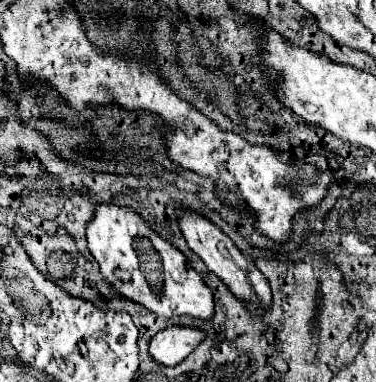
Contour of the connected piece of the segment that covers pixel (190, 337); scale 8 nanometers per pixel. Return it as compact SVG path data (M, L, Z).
M173 325L173 327L159 331L151 339L149 353L161 365L177 365L205 339L207 339L207 331L201 331L195 327Z

